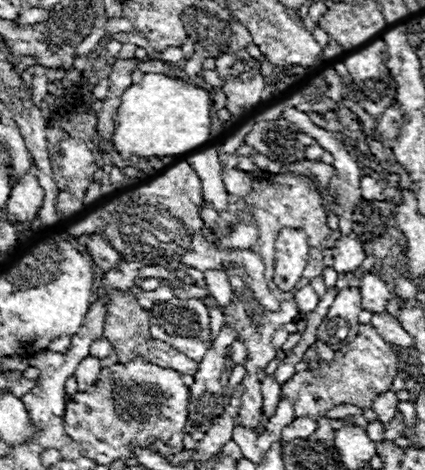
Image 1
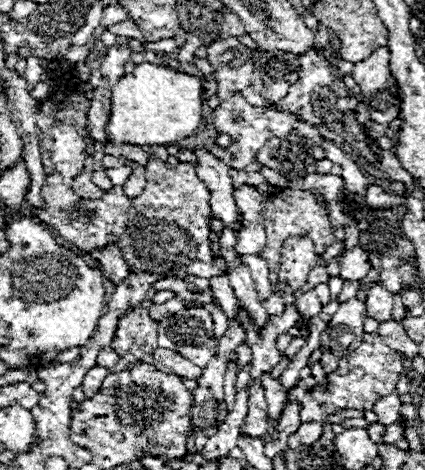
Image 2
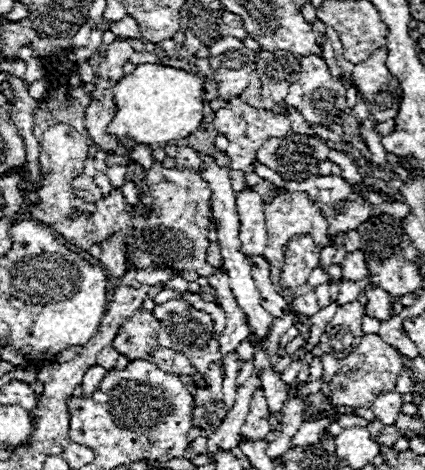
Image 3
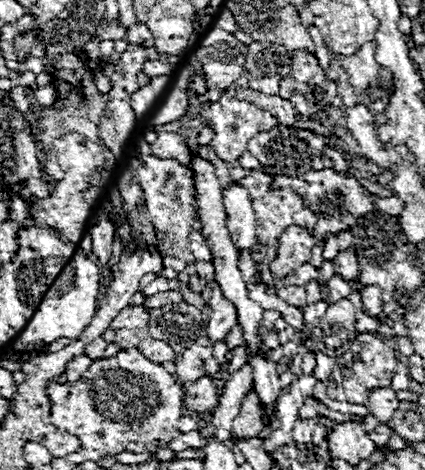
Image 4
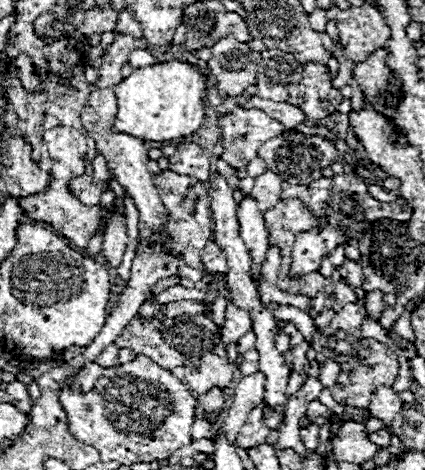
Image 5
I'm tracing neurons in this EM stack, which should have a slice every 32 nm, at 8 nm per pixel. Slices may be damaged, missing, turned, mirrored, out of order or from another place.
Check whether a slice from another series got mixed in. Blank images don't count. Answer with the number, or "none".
none

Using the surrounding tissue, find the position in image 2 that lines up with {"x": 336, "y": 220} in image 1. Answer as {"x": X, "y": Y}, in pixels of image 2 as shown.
{"x": 342, "y": 229}

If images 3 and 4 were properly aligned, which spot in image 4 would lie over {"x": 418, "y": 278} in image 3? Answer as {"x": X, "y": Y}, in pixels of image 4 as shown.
{"x": 414, "y": 275}

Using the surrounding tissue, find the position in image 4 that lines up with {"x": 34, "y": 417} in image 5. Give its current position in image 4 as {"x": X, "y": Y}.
{"x": 14, "y": 403}

